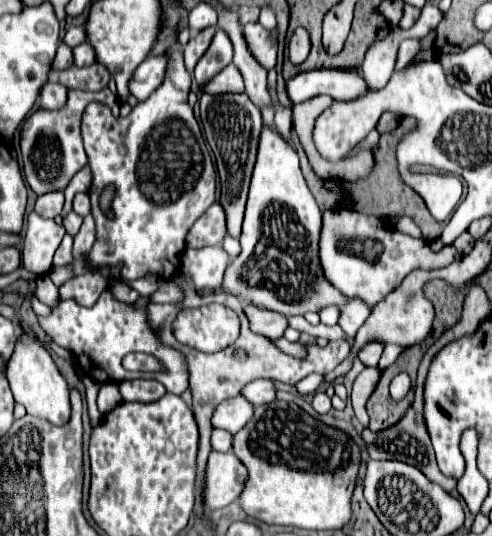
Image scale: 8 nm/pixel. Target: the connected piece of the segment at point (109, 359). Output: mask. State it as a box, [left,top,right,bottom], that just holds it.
[37,289,189,395]

